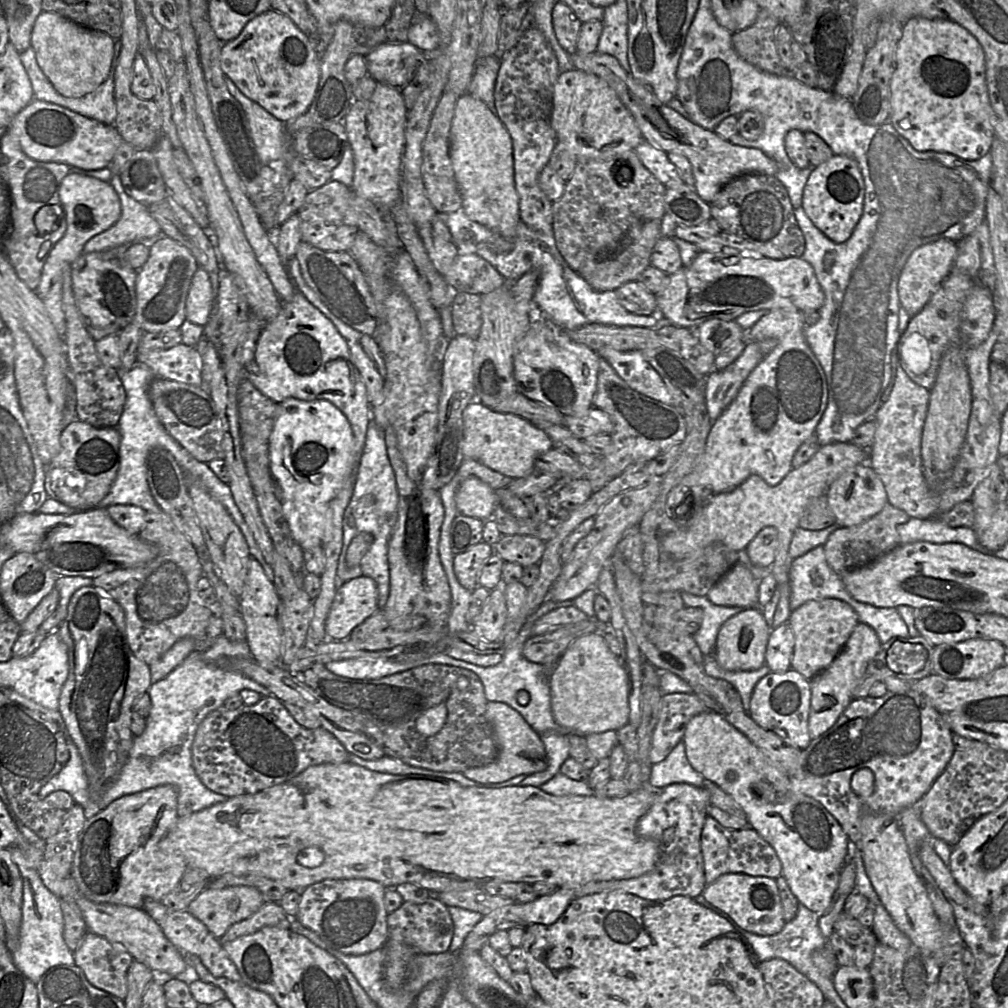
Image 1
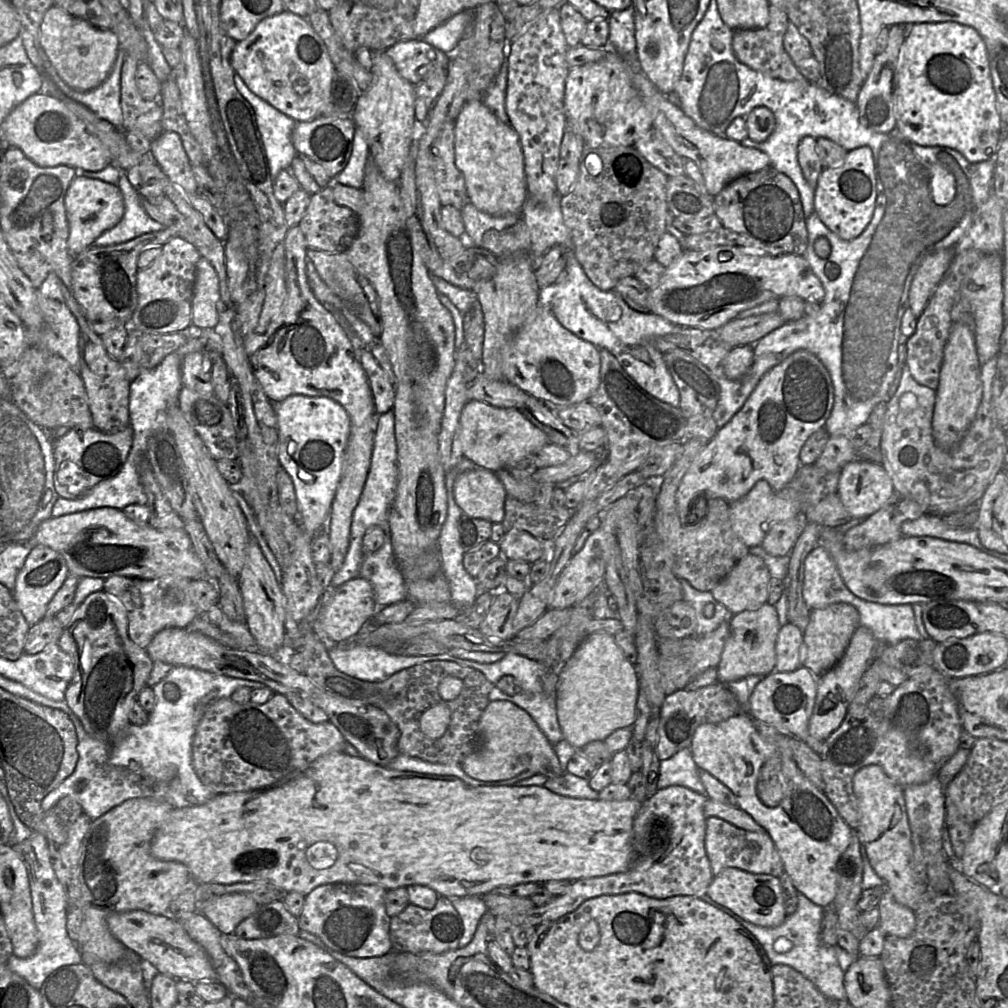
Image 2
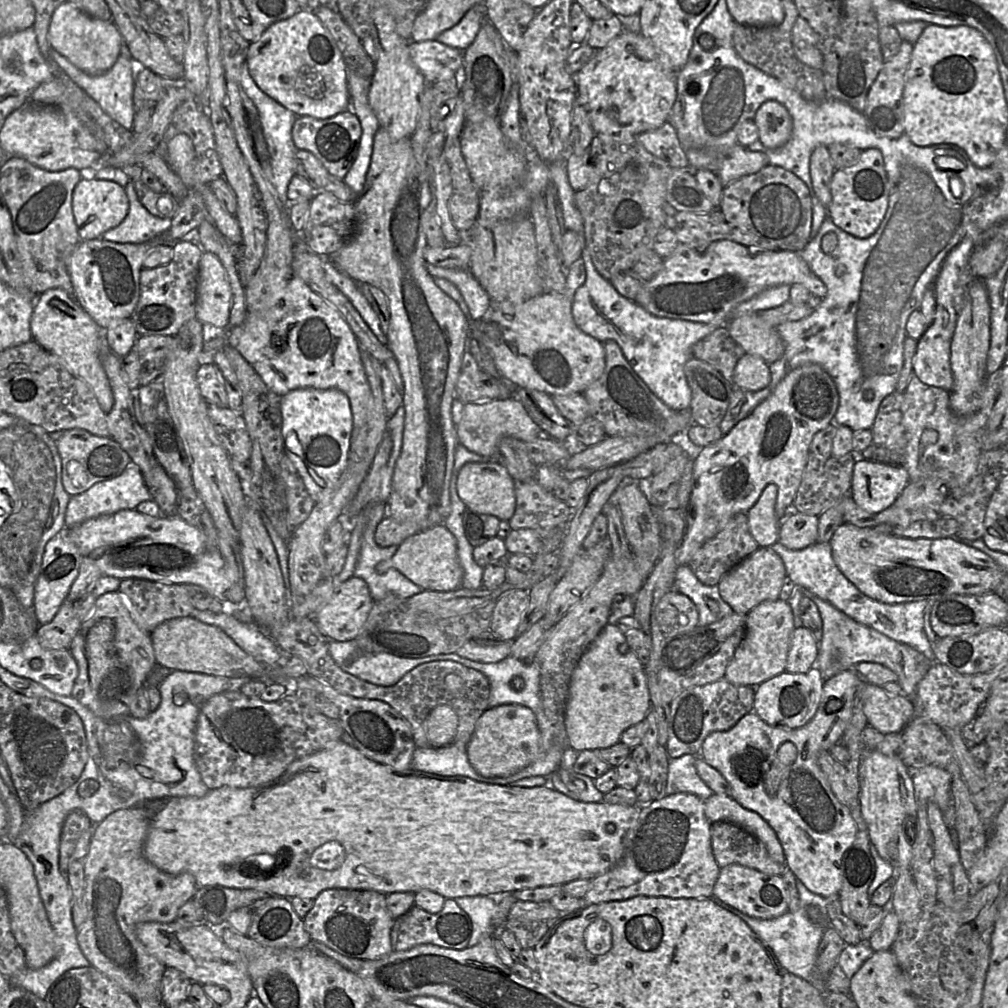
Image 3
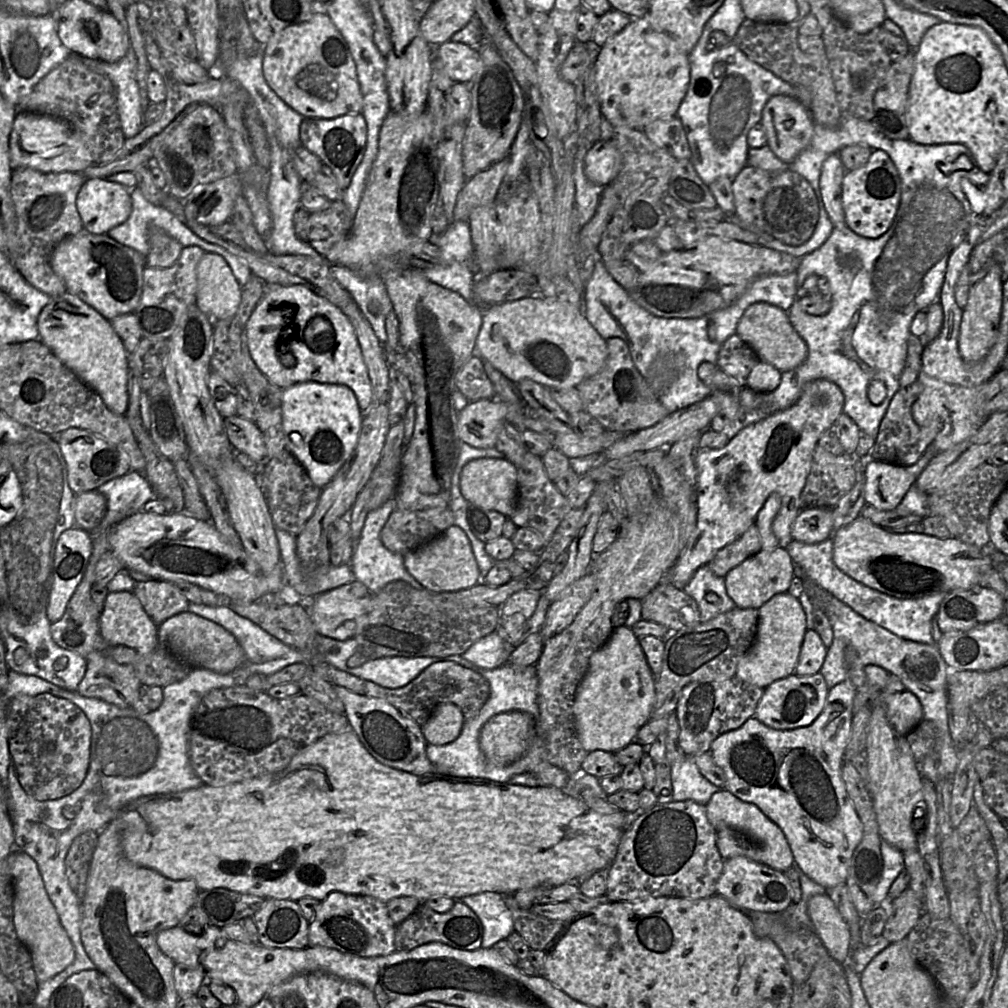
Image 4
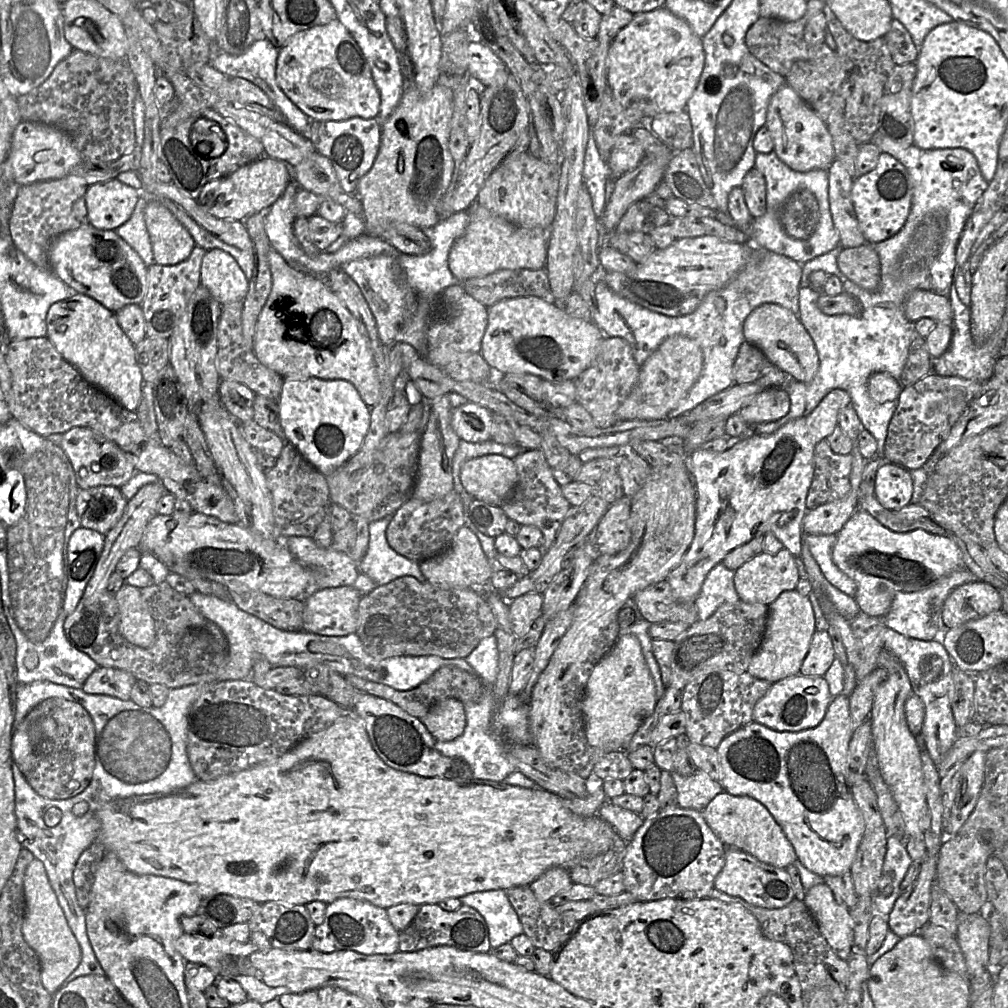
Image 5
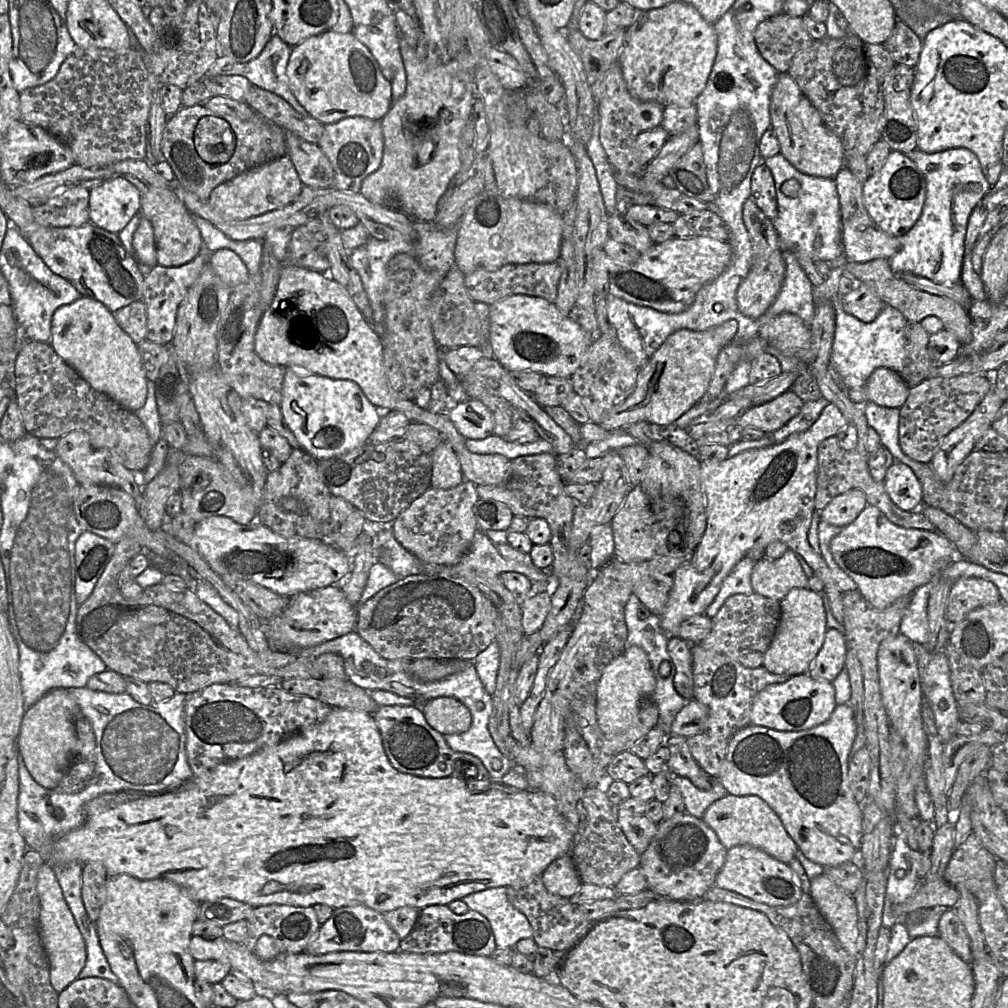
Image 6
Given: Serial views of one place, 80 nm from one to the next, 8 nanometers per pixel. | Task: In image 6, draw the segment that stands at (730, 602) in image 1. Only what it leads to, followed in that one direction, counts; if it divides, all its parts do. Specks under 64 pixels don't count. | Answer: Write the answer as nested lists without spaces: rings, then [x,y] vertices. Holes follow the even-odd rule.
[[[788,550],[778,559],[764,556],[756,561],[751,585],[755,594],[780,601],[792,589],[808,589],[809,582],[797,555]]]

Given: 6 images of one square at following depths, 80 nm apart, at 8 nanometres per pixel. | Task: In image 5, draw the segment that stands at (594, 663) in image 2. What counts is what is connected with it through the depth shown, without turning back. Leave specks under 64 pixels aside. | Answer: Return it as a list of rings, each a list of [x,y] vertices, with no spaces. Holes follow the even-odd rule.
[[[621,634],[611,651],[595,666],[586,686],[582,702],[587,741],[607,752],[625,750],[643,722],[653,713],[657,703],[656,688],[639,640],[633,634]]]

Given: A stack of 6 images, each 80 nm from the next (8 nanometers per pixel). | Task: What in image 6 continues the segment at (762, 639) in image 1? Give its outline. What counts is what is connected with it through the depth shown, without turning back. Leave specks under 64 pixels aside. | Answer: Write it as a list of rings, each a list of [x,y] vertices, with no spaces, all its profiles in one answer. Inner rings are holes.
[[[795,588],[780,600],[780,606],[780,622],[762,666],[774,674],[793,676],[806,673],[823,646],[828,630],[825,598],[822,593]]]

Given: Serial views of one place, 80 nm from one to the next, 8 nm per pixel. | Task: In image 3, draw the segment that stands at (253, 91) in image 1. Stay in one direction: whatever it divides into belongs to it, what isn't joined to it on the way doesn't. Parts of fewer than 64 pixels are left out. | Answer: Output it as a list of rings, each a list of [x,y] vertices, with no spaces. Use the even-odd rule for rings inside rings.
[[[310,7],[268,27],[257,41],[250,44],[246,65],[257,86],[298,117],[325,119],[350,109],[348,67],[335,39]]]

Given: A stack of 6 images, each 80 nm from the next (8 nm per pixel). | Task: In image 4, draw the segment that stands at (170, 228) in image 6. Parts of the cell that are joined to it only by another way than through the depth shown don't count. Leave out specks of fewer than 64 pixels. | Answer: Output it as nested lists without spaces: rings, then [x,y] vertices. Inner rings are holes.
[[[158,227],[150,231],[150,248],[145,257],[145,265],[155,268],[166,268],[179,258],[183,245]]]

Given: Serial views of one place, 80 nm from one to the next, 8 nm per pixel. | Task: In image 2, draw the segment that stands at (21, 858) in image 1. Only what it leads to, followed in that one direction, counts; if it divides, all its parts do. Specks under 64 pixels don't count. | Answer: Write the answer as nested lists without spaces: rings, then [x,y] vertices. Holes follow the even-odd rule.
[[[34,831],[28,839],[12,846],[27,868],[38,946],[35,952],[27,958],[11,955],[7,966],[33,988],[39,990],[51,972],[63,966],[81,964],[82,957],[77,944],[67,933],[66,894],[54,872],[48,840],[43,834]]]

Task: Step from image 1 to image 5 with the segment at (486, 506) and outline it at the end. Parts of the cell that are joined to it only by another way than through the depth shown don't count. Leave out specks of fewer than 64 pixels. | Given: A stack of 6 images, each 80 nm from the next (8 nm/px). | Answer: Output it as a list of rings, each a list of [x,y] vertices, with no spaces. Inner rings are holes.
[[[488,454],[467,460],[460,473],[465,491],[474,499],[502,506],[517,482],[513,459],[499,454]]]

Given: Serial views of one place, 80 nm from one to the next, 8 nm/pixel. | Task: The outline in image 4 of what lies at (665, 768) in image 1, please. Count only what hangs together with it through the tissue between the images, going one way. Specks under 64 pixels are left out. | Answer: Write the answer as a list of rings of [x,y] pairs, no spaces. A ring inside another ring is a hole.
[[[692,757],[672,764],[670,774],[674,801],[692,800],[705,806],[715,792],[722,790],[701,774]]]

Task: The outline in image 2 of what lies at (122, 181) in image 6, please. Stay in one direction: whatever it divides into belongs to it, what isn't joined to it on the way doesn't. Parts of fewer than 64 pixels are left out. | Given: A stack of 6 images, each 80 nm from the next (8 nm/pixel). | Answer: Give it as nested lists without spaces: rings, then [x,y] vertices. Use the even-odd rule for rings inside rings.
[[[78,175],[71,181],[66,192],[65,208],[69,223],[67,246],[74,256],[93,245],[105,231],[116,226],[125,211],[123,194],[117,185]]]

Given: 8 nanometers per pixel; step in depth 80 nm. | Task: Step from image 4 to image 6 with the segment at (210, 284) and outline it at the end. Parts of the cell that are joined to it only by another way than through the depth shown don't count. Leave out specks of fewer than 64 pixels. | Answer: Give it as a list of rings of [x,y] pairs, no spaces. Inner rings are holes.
[[[219,249],[210,253],[208,263],[221,281],[231,289],[248,282],[250,278],[245,263],[232,250]]]

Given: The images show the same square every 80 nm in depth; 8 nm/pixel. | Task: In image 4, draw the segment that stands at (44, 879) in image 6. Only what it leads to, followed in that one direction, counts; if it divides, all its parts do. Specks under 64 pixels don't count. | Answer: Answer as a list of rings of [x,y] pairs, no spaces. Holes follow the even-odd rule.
[[[15,850],[4,860],[14,885],[14,926],[18,938],[31,953],[38,983],[45,982],[63,970],[75,959],[75,950],[61,925],[35,860],[22,850]]]

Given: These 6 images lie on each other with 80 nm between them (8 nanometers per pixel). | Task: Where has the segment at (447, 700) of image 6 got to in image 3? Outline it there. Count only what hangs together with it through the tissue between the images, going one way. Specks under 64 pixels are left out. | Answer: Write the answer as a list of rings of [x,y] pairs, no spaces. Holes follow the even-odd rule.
[[[438,705],[425,721],[427,737],[433,747],[443,747],[453,742],[458,728],[458,716],[448,705]]]

